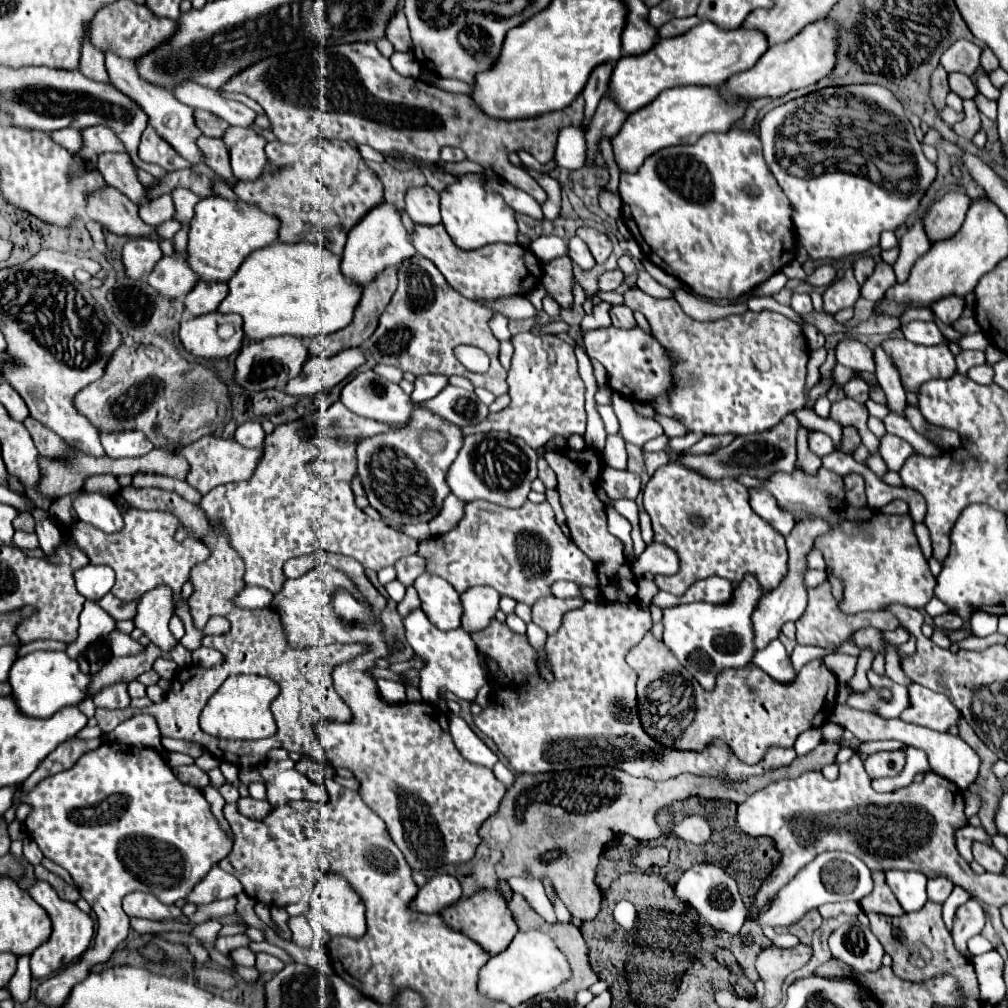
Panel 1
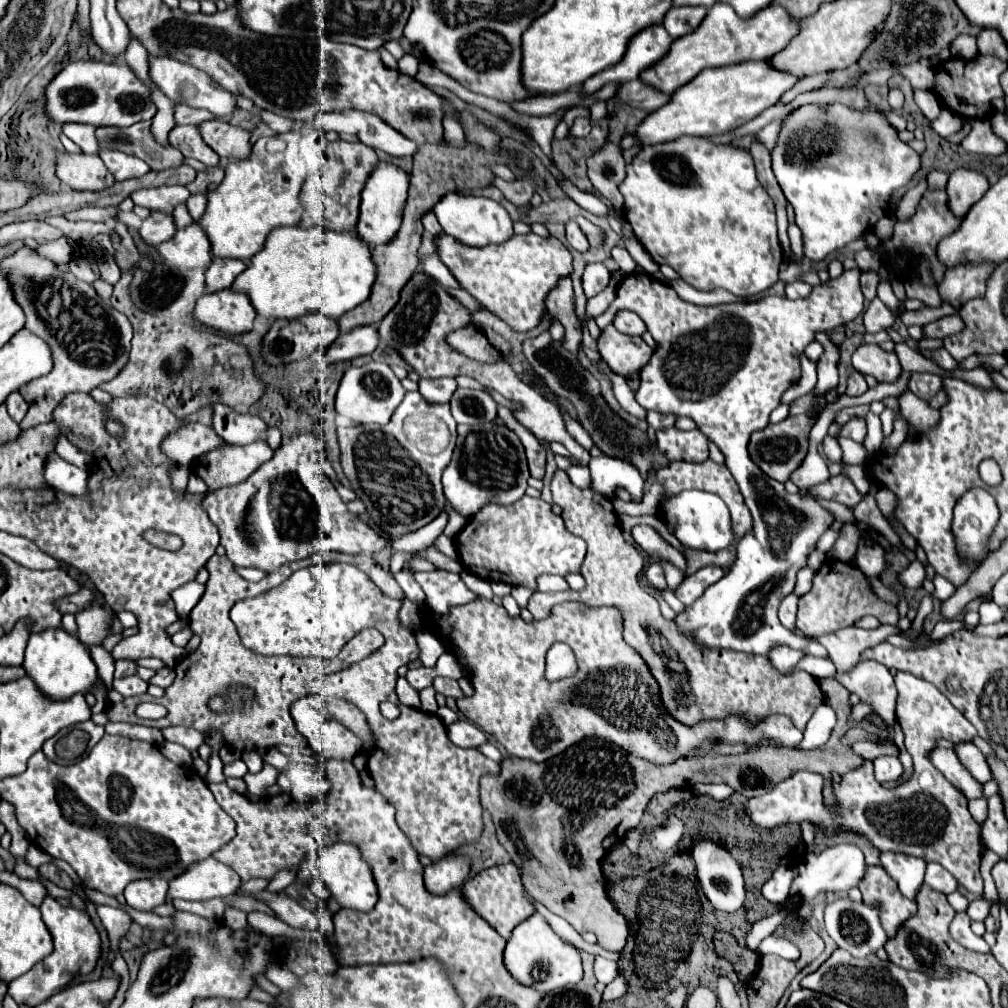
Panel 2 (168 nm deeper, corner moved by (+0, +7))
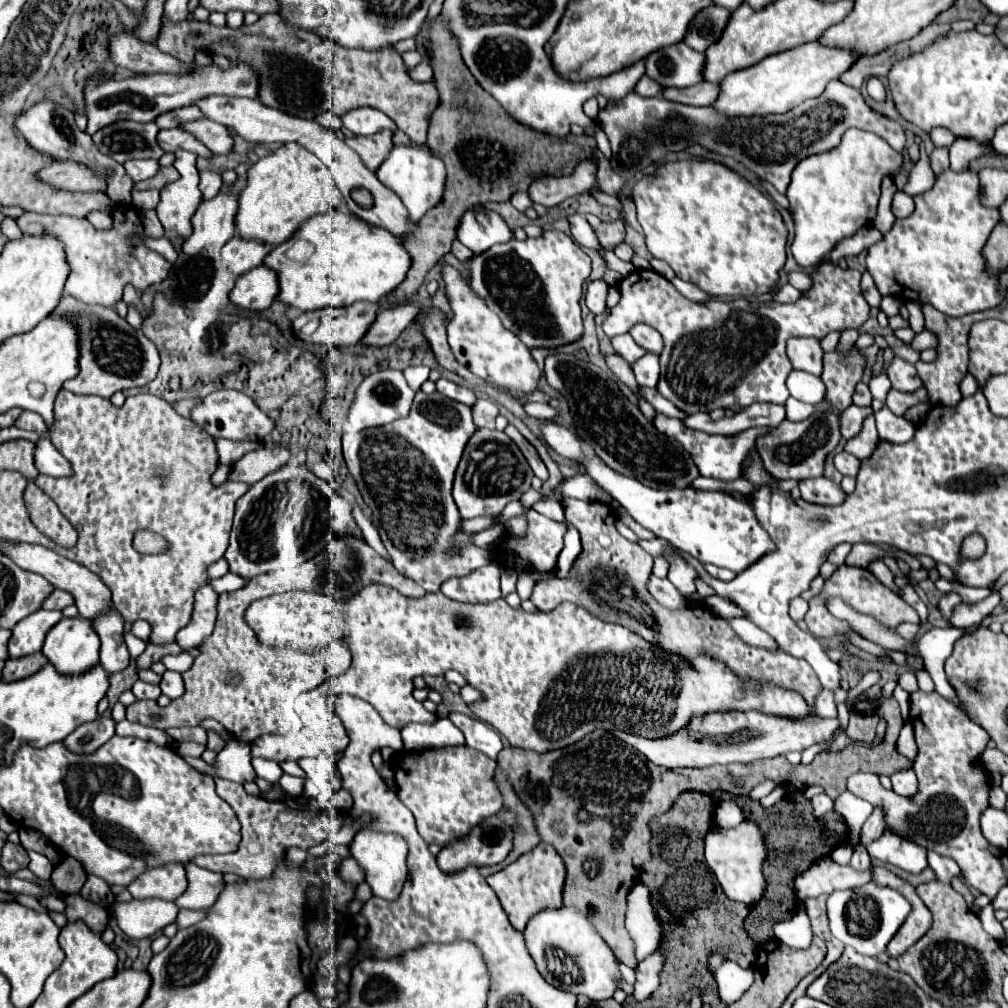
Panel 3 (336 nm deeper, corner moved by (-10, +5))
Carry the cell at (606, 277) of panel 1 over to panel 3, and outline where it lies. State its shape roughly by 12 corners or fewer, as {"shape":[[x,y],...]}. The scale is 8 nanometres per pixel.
{"shape":[[592,281],[586,293],[586,307],[594,315],[604,313],[608,285]]}

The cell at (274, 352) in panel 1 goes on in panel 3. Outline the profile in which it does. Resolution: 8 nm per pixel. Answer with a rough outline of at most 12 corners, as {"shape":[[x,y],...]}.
{"shape":[[378,303],[300,313],[304,341],[346,347],[376,321]]}

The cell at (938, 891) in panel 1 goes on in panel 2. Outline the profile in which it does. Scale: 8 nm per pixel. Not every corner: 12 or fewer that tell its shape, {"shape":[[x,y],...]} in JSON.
{"shape":[[928,863],[924,883],[954,893],[958,881],[938,863]]}

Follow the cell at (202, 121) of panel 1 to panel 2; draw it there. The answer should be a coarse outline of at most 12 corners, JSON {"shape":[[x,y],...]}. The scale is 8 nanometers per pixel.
{"shape":[[176,105],[176,125],[200,125],[216,119],[210,111]]}

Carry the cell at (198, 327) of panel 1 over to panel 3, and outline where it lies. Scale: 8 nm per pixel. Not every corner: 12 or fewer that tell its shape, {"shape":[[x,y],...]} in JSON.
{"shape":[[258,265],[238,277],[232,303],[262,311],[278,295],[276,271]]}

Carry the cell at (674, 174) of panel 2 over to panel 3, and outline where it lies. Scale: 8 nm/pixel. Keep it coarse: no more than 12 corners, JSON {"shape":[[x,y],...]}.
{"shape":[[730,167],[632,185],[648,251],[712,297],[768,293],[772,201]]}

